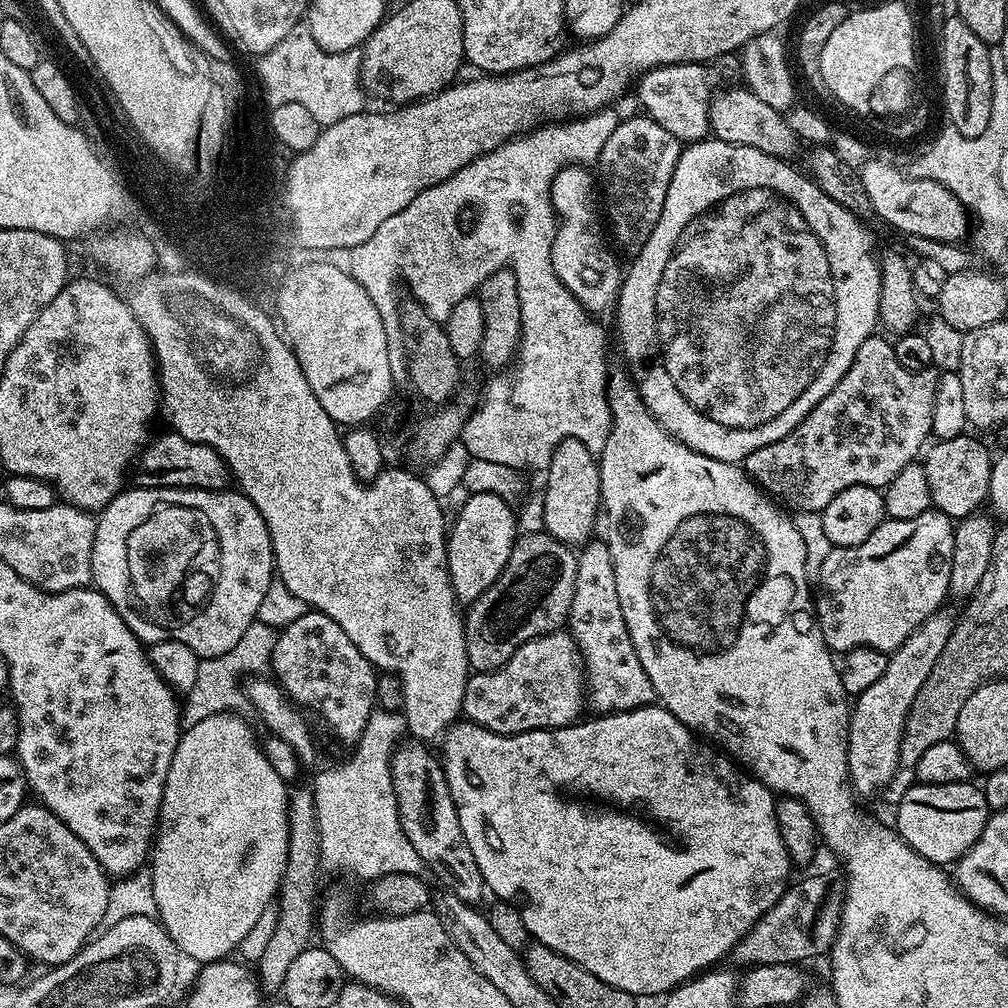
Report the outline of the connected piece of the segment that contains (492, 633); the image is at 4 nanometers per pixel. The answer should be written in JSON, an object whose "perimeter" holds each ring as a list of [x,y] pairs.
{"perimeter":[[[543,530],[528,532],[525,536],[524,533],[517,535],[510,558],[502,574],[498,574],[494,586],[490,586],[490,590],[482,593],[474,603],[467,605],[464,637],[469,669],[492,672],[495,668],[501,668],[510,658],[510,654],[518,650],[518,646],[539,636],[561,631],[567,625],[576,589],[576,558],[577,553],[569,545],[559,544]]]}

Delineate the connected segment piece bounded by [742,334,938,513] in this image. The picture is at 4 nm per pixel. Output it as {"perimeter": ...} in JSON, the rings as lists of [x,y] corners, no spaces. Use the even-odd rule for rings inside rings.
{"perimeter":[[[880,334],[868,336],[866,342],[862,342],[862,346],[858,346],[858,354],[854,354],[854,362],[850,362],[850,370],[846,370],[846,374],[842,374],[838,386],[834,386],[834,390],[830,390],[830,394],[826,394],[826,398],[822,398],[822,402],[818,402],[818,406],[814,406],[814,410],[810,410],[810,414],[806,414],[804,421],[798,426],[794,426],[794,430],[790,430],[790,434],[786,434],[786,438],[782,438],[770,446],[762,446],[758,450],[751,452],[742,462],[744,471],[769,496],[775,498],[781,505],[787,506],[796,512],[821,513],[826,506],[830,506],[830,501],[834,498],[834,494],[842,494],[842,490],[846,490],[850,486],[870,486],[871,488],[879,488],[881,490],[887,488],[888,483],[894,478],[894,474],[898,474],[898,470],[902,470],[902,466],[913,463],[921,455],[922,449],[929,443],[930,437],[932,436],[934,390],[936,389],[938,379],[938,372],[936,371],[937,369],[935,367],[918,370],[917,372],[906,370],[906,366],[902,366],[898,362],[898,358],[894,354],[892,344],[889,341],[884,341],[880,337]]]}

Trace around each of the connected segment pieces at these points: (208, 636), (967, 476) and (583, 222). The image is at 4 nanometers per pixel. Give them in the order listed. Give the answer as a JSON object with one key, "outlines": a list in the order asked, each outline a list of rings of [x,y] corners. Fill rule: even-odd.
{"outlines":[[[[125,487],[99,513],[94,534],[94,554],[92,555],[92,584],[114,606],[114,610],[130,626],[130,630],[145,645],[151,646],[163,640],[186,642],[190,650],[201,658],[224,654],[237,645],[246,628],[257,621],[262,598],[274,581],[274,561],[272,559],[272,543],[266,530],[266,522],[262,522],[262,514],[239,490],[221,490],[211,492],[201,488],[138,488]]],[[[971,434],[936,440],[922,456],[926,482],[930,485],[932,508],[946,514],[953,522],[965,520],[967,516],[977,513],[981,509],[980,503],[983,505],[988,498],[993,459],[993,453],[988,453],[987,446],[975,440]]],[[[584,166],[563,168],[552,183],[552,211],[556,213],[558,221],[552,243],[552,265],[566,290],[578,298],[589,314],[611,313],[620,299],[622,264],[620,268],[616,261],[617,253],[610,247],[606,236],[604,241],[600,233],[602,216],[596,213],[598,192],[594,187],[593,173],[591,176],[588,171]]]]}

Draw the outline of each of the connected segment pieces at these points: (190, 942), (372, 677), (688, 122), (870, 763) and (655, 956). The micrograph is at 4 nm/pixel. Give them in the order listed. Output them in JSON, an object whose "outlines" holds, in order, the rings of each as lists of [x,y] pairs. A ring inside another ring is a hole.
{"outlines":[[[[228,710],[216,713],[213,717],[203,719],[198,725],[181,731],[174,758],[170,762],[170,770],[166,774],[160,818],[150,853],[150,898],[156,903],[156,916],[168,931],[168,936],[175,942],[177,949],[187,959],[189,956],[192,960],[200,960],[201,965],[213,964],[216,960],[231,957],[239,949],[242,938],[246,938],[246,933],[254,927],[254,922],[258,922],[262,910],[266,910],[277,899],[283,871],[286,870],[289,785],[282,778],[278,778],[274,766],[270,766],[261,741],[258,736],[256,740],[251,726],[242,717],[231,716],[230,713]]],[[[308,610],[300,618],[279,629],[270,672],[276,684],[283,689],[284,695],[292,704],[304,710],[313,708],[332,727],[333,734],[342,743],[348,744],[347,746],[355,745],[362,730],[366,730],[366,722],[370,714],[377,707],[377,669],[372,667],[372,663],[365,658],[362,650],[358,650],[358,646],[350,642],[350,637],[342,630],[342,626],[338,626],[338,622],[334,622],[334,618],[315,610]]],[[[703,63],[663,64],[643,73],[635,85],[634,93],[644,103],[643,111],[651,116],[662,130],[670,130],[681,142],[695,142],[709,135],[708,115],[714,95],[712,76]]],[[[947,610],[930,614],[910,638],[898,650],[890,653],[886,662],[886,674],[855,697],[854,707],[848,717],[848,779],[857,797],[872,796],[883,793],[885,784],[894,778],[896,767],[900,761],[900,747],[904,737],[906,718],[914,706],[914,698],[918,698],[918,690],[922,690],[922,682],[930,678],[930,670],[934,670],[934,662],[938,662],[938,654],[946,650],[946,642],[950,642],[950,634],[956,628],[957,617],[951,616]]],[[[663,706],[596,714],[591,718],[593,720],[584,718],[565,728],[543,728],[513,736],[503,736],[467,718],[461,719],[442,737],[445,780],[487,891],[493,892],[497,901],[510,903],[521,912],[529,937],[535,943],[550,946],[590,970],[594,978],[602,978],[602,982],[618,986],[618,990],[626,990],[632,996],[663,997],[692,977],[719,965],[716,963],[731,953],[736,943],[760,921],[762,914],[780,901],[780,895],[789,887],[790,861],[776,821],[777,797],[735,759],[705,742]]]]}

